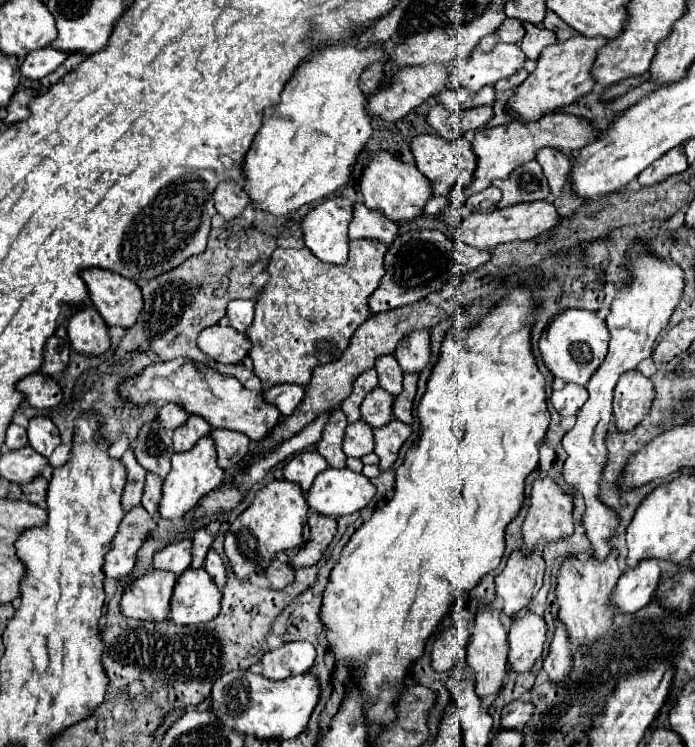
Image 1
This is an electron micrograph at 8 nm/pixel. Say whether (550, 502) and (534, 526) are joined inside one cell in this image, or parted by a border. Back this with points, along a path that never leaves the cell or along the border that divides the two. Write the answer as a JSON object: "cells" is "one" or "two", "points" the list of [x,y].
{"cells":"one","points":[[536,527]]}

